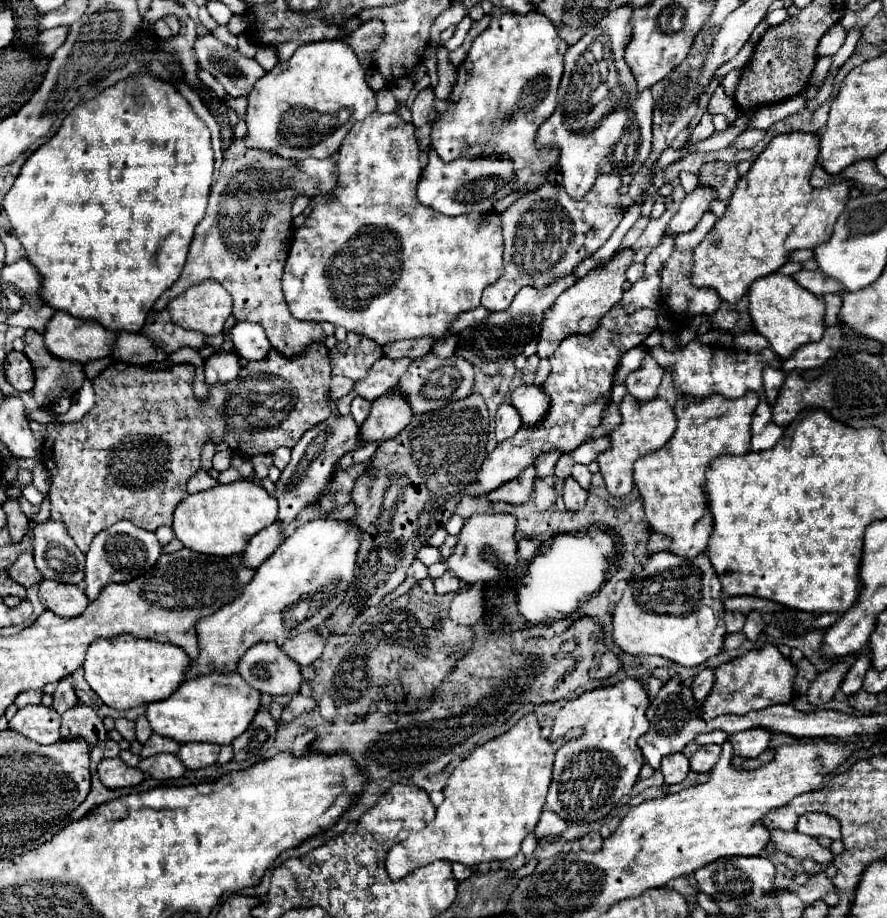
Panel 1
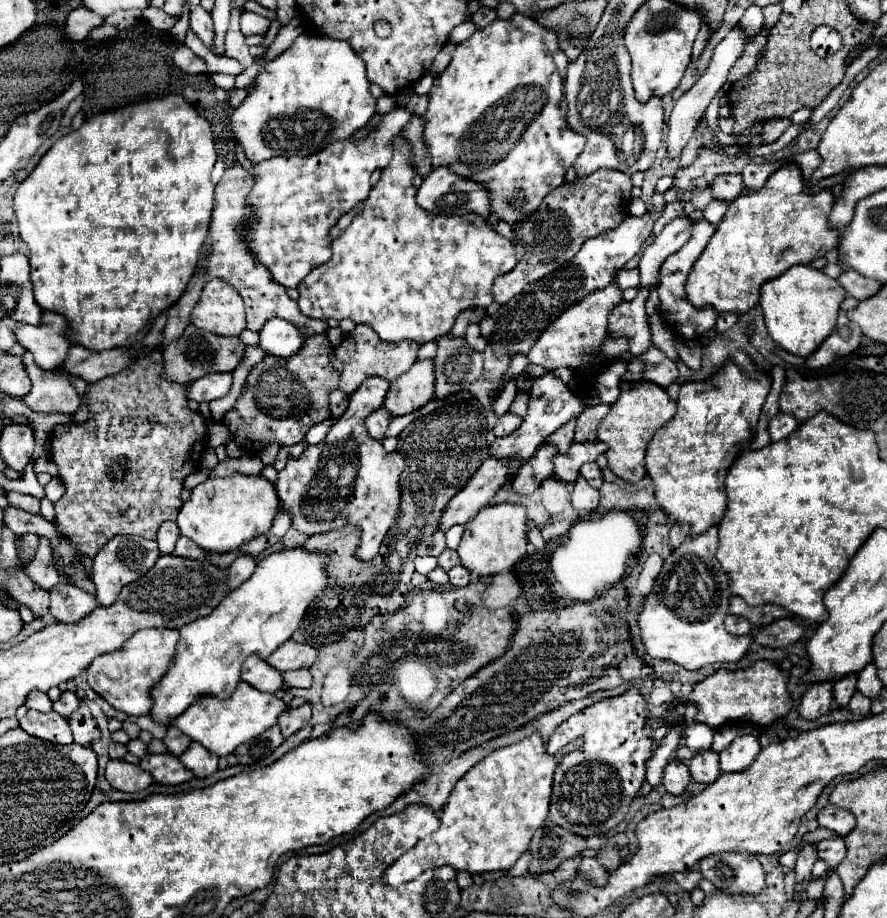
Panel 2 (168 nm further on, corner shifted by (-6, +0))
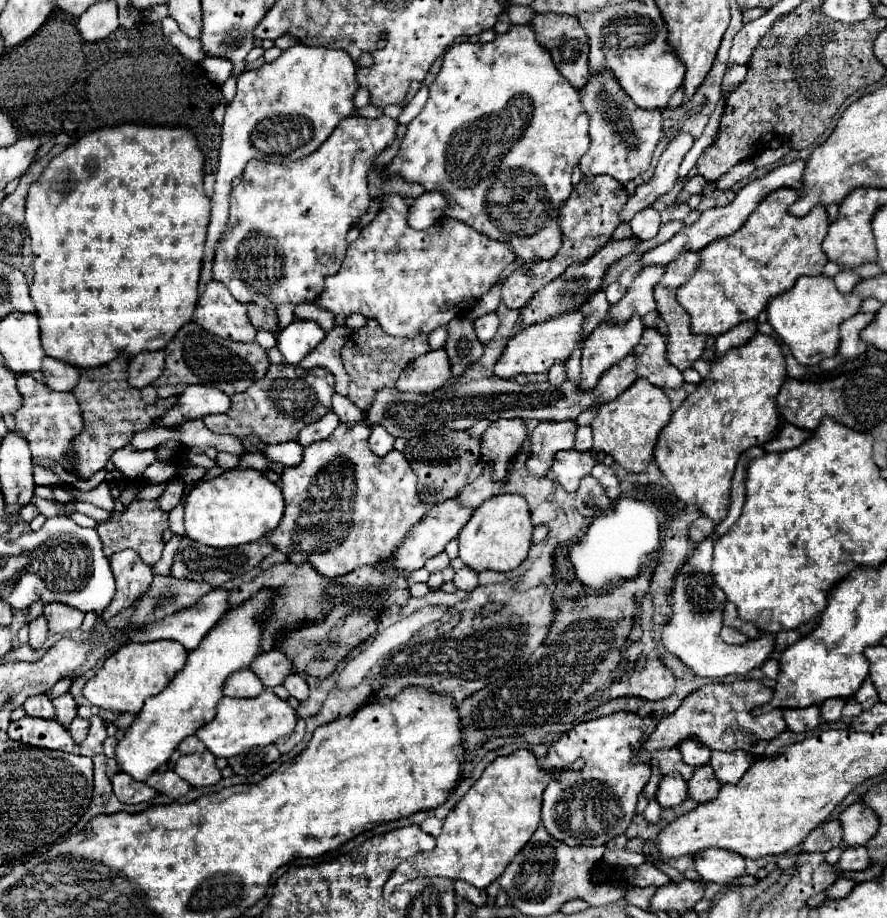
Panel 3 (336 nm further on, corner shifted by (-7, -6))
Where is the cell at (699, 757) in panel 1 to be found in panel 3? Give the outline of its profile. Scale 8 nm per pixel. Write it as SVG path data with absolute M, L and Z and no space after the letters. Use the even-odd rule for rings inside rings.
M702 765L694 769L692 779L688 781L688 793L694 801L706 803L712 801L718 795L720 783L714 779L714 771L710 771L710 765Z

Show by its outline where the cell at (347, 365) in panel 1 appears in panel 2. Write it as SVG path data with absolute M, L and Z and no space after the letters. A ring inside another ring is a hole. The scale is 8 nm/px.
M357 325L355 331L347 333L343 343L339 347L335 347L335 357L343 361L339 389L345 393L353 393L371 375L379 375L379 377L385 377L387 381L393 381L415 363L417 351L419 351L419 343L415 343L415 341L387 343L387 341L381 341L377 337L377 333L373 333L373 329L369 329L367 325Z

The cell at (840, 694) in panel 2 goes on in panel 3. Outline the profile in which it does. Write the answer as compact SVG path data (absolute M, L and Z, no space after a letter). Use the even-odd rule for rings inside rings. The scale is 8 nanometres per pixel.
M828 699L820 705L820 715L824 717L824 721L838 721L842 707L844 707L844 699Z

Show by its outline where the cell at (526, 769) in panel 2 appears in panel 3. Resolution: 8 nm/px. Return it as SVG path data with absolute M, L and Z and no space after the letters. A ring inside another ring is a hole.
M518 749L512 755L492 761L482 777L470 787L460 803L444 819L442 833L436 839L436 847L430 853L408 859L404 867L396 869L384 885L384 897L390 897L396 885L410 879L410 869L416 869L416 877L448 877L462 879L478 889L486 889L502 875L506 863L524 847L530 835L540 825L542 793L550 781L550 775L538 767L538 759Z

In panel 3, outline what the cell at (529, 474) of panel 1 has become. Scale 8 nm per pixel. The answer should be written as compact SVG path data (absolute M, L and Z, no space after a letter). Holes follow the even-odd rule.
M540 421L530 435L532 453L526 463L528 471L538 477L546 475L558 451L574 449L576 427L578 425L574 421Z

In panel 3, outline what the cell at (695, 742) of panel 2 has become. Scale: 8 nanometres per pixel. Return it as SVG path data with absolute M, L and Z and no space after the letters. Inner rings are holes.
M682 743L680 753L682 753L682 761L686 765L698 767L698 765L706 765L708 763L712 751L706 751L706 747L694 747L694 743Z

